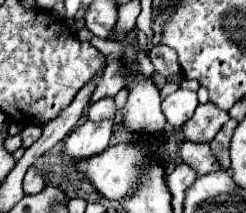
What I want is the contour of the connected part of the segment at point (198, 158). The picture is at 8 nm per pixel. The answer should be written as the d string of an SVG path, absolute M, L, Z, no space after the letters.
M182 141L180 149L178 149L180 157L184 163L188 163L190 167L194 167L198 171L198 175L202 173L210 173L210 171L218 171L220 167L214 161L214 155L210 153L208 143L192 143L192 141Z

